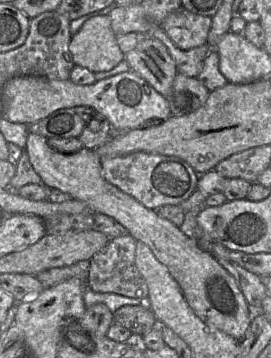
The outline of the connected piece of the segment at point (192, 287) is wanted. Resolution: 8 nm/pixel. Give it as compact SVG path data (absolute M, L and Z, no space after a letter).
M29 132L24 151L27 153L33 169L40 176L43 185L49 189L58 189L69 194L73 200L83 201L90 207L92 213L105 214L119 222L136 241L148 245L157 260L167 267L197 317L209 326L213 326L239 341L243 339L253 314L234 277L220 265L211 253L199 247L196 240L185 235L180 227L160 217L155 210L145 207L131 195L107 182L102 175L100 157L94 150L83 147L74 154L62 154L50 147L44 136Z

